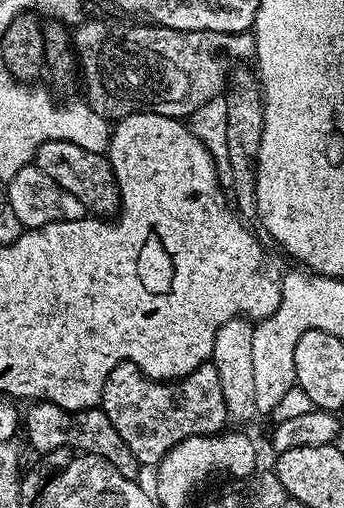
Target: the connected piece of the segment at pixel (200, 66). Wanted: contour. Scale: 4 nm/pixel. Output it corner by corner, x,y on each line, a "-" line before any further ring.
93,19
79,26
73,33
73,48
76,52
79,72
83,77
83,87
85,89
85,103
97,115
101,115
108,121
116,121
128,117
134,113
156,113
166,117
177,117
180,119
190,118
191,113
209,101
214,101
226,90
229,74
233,67
238,66
246,59
254,58
255,39
250,32
246,33
222,33
221,31
177,31
164,25
154,23
143,23
147,25
134,25
134,20
127,19
119,21
117,19

